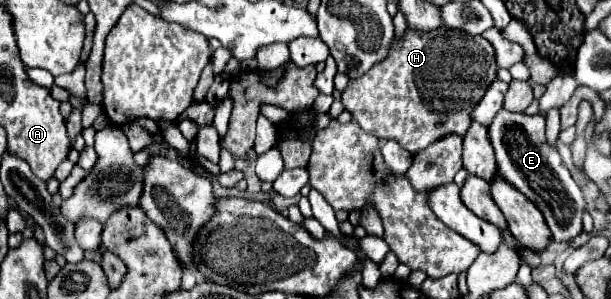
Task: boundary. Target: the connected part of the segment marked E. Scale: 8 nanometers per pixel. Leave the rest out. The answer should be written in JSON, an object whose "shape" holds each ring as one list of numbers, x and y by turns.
{"shape":[[498,110,488,126,488,136,496,152,496,162,500,174,508,178,528,200,536,204,542,212,554,242,564,242,582,232,582,212,584,198,574,182,570,170,564,166,556,148,552,148,544,138,546,116,544,114,526,114,526,112,508,112]]}

